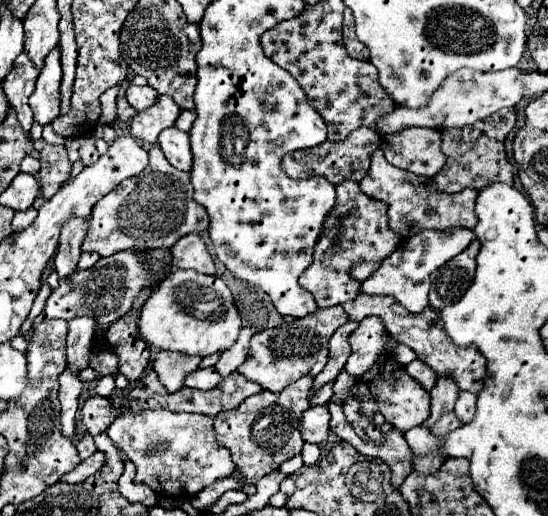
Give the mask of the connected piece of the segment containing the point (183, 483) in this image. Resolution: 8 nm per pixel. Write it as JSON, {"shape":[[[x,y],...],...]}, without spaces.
{"shape":[[[145,410],[139,414],[123,412],[123,416],[115,418],[115,422],[107,428],[107,436],[113,440],[113,444],[137,466],[137,474],[141,476],[141,482],[153,488],[159,496],[187,500],[195,496],[199,490],[215,482],[217,478],[229,476],[235,470],[235,464],[231,462],[229,450],[219,446],[213,434],[213,420],[209,416],[199,414],[179,414],[169,410]]]}

